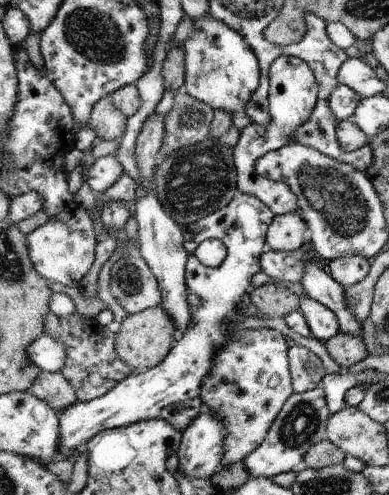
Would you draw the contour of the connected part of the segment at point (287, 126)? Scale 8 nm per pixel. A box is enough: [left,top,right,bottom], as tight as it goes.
[232,55,319,216]

